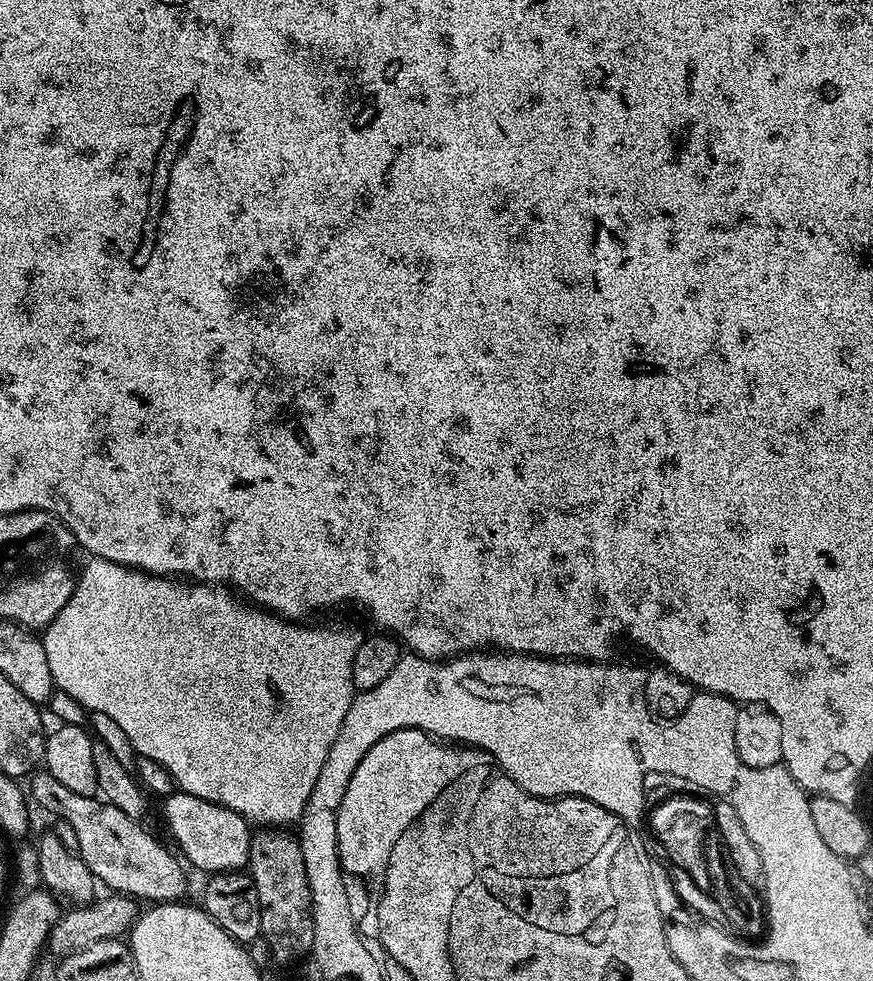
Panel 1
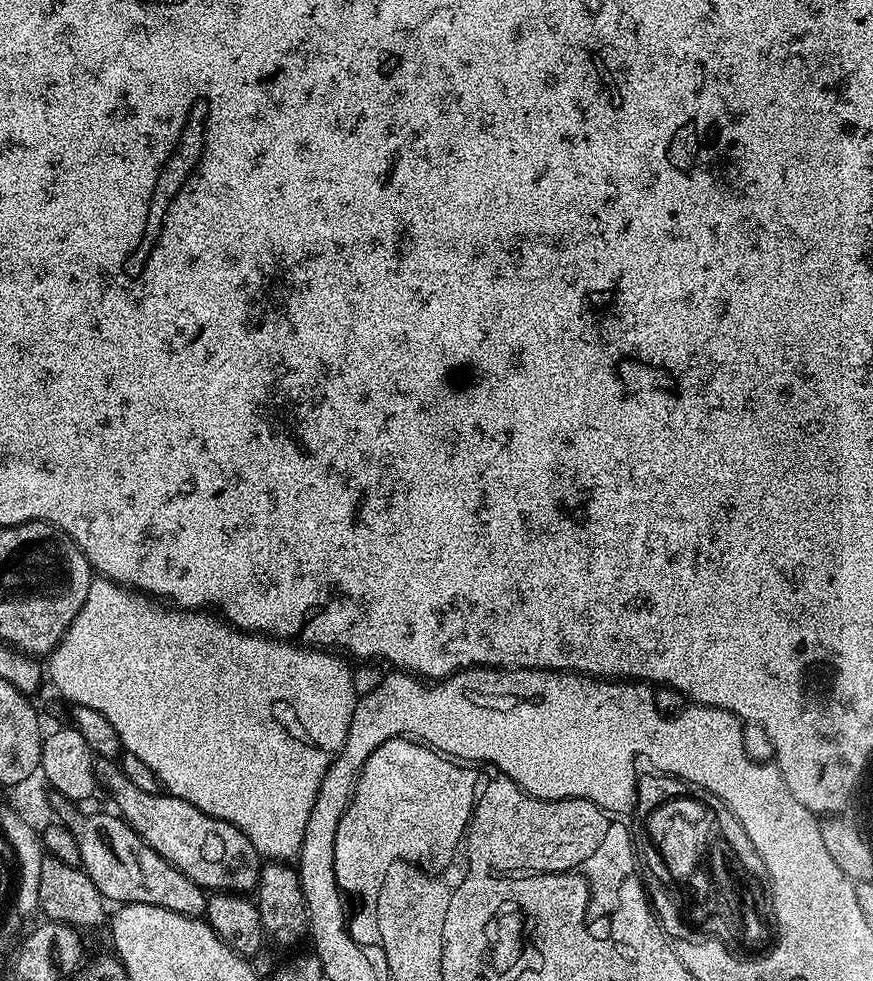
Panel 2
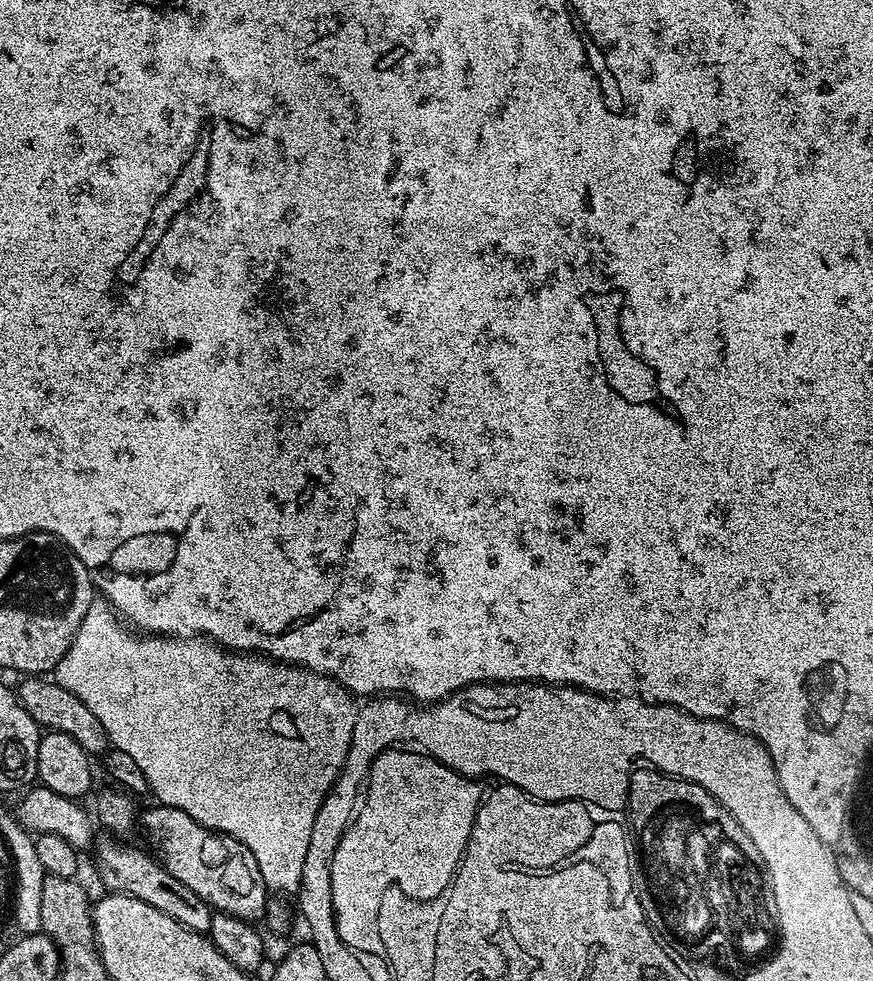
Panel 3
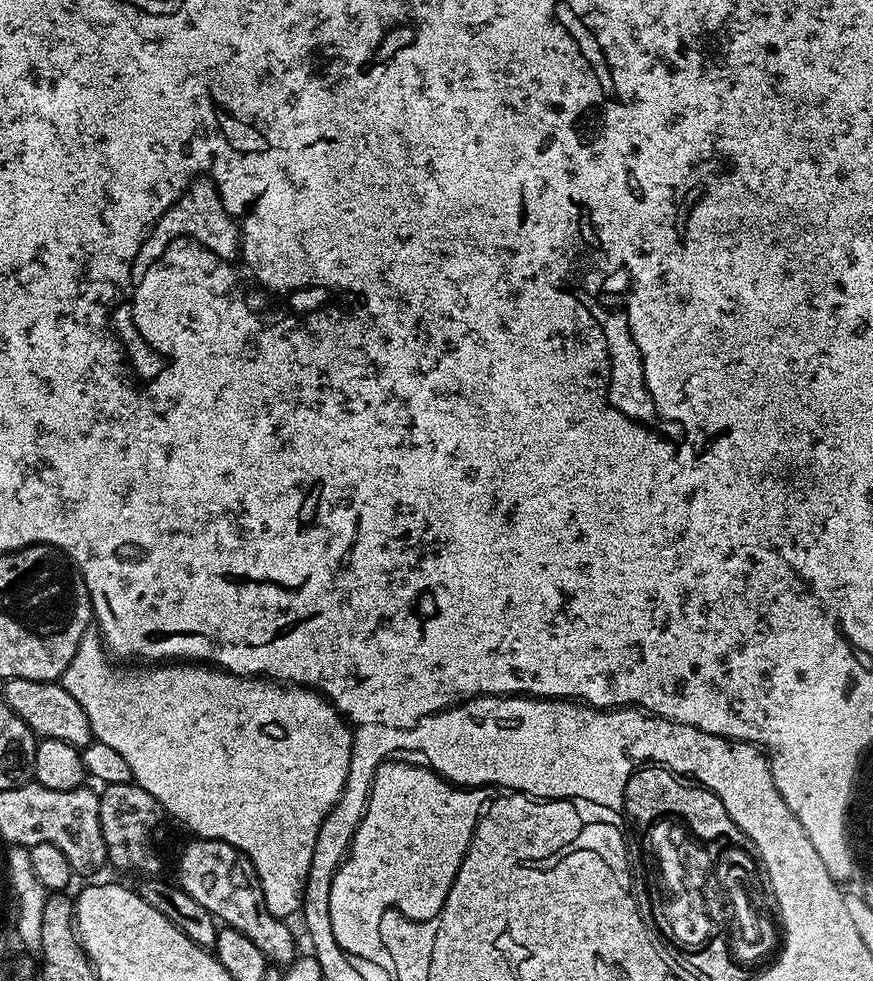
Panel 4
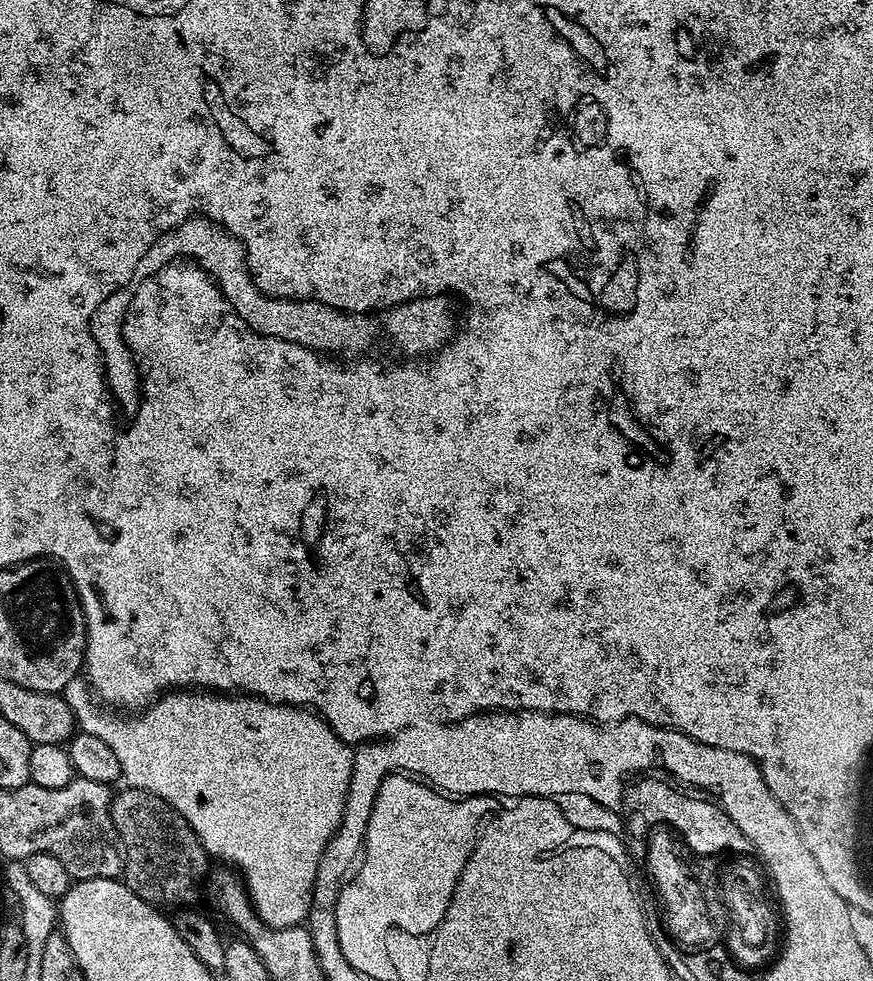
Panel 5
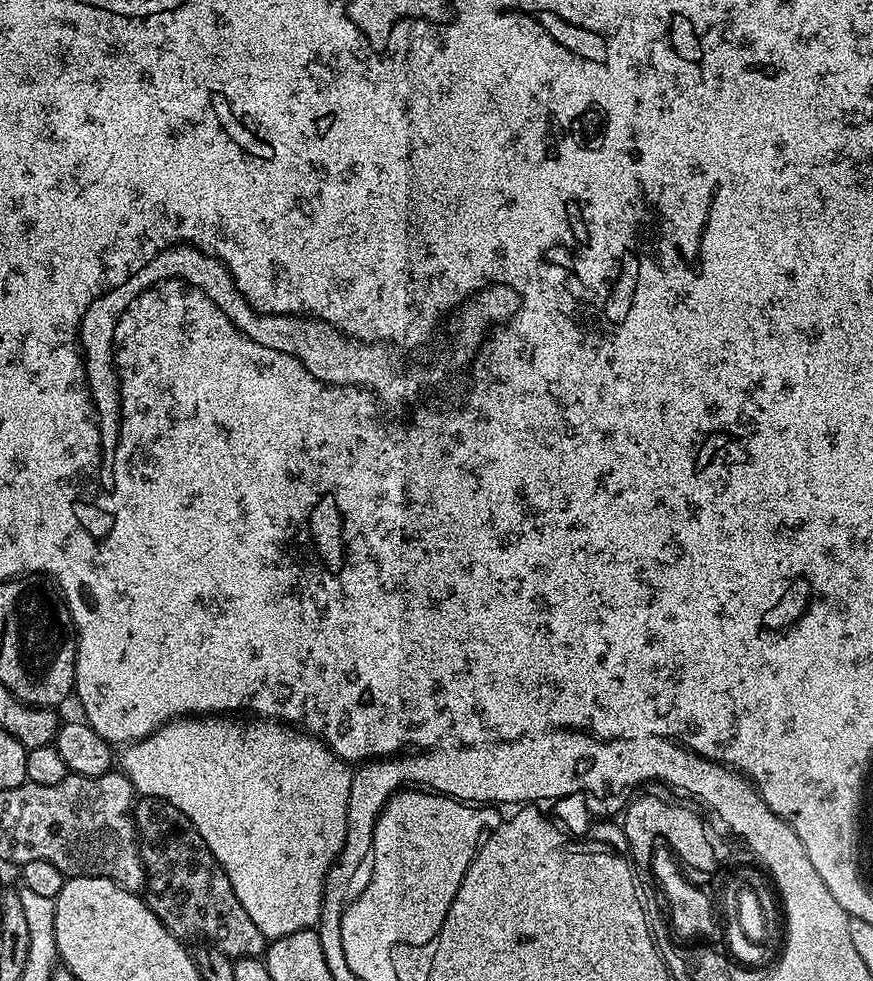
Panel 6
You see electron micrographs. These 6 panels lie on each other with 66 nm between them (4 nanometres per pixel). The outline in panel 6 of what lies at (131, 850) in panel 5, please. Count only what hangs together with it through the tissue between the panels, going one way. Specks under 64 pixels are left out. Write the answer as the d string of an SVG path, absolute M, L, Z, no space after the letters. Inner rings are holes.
M143 797L139 799L133 811L137 835L140 842L140 856L144 859L146 877L146 899L152 913L174 934L177 940L200 940L205 945L217 948L233 958L241 956L263 957L266 951L266 938L258 926L250 919L250 914L238 902L232 889L232 883L222 866L214 858L210 846L202 842L202 836L186 814L165 800Z

